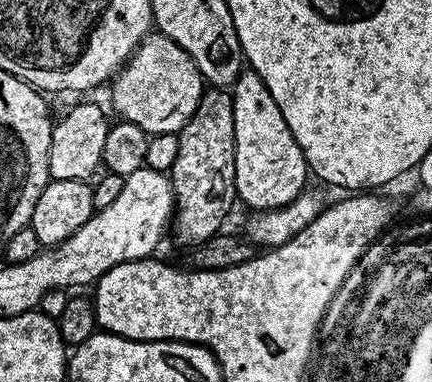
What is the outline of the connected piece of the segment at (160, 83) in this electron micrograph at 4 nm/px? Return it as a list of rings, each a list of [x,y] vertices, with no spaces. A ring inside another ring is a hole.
[[[151,33],[135,49],[130,60],[120,68],[109,84],[110,99],[121,118],[132,125],[140,125],[146,134],[177,135],[196,113],[204,90],[204,80],[198,66],[176,45],[176,41],[161,33]]]

